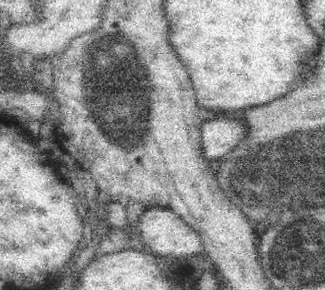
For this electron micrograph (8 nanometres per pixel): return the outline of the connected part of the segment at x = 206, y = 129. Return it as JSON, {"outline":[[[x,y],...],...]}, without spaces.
{"outline":[[[210,118],[202,123],[199,138],[199,151],[206,161],[219,158],[229,152],[239,138],[239,125],[233,127],[224,120]]]}

